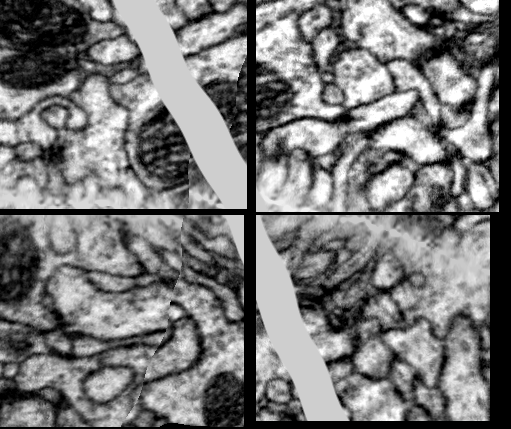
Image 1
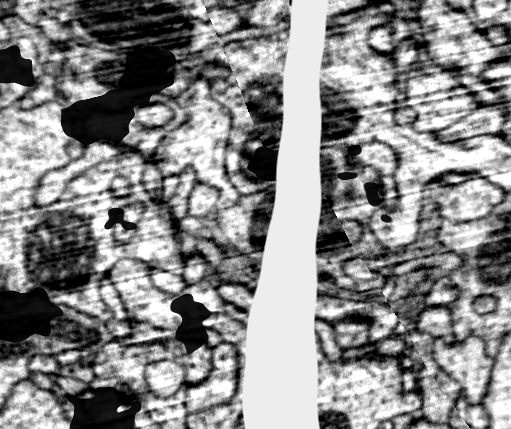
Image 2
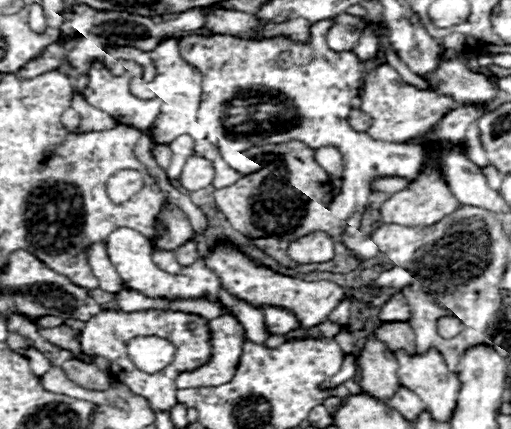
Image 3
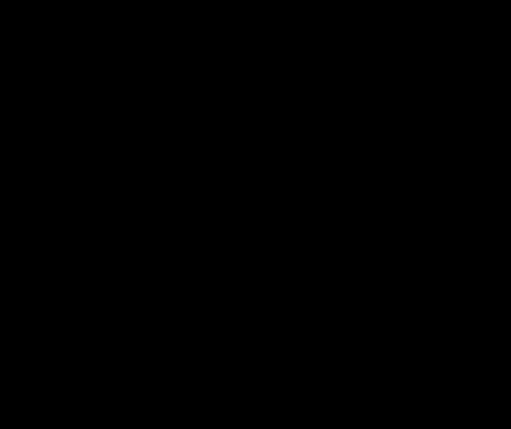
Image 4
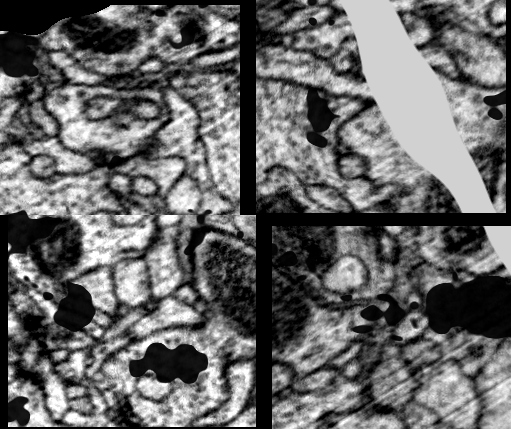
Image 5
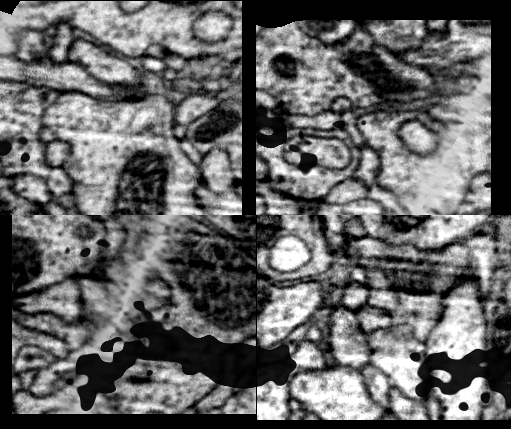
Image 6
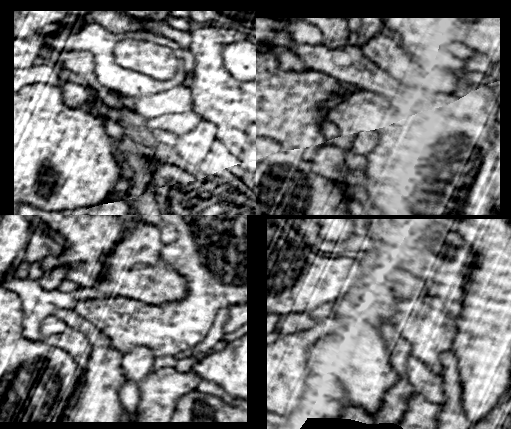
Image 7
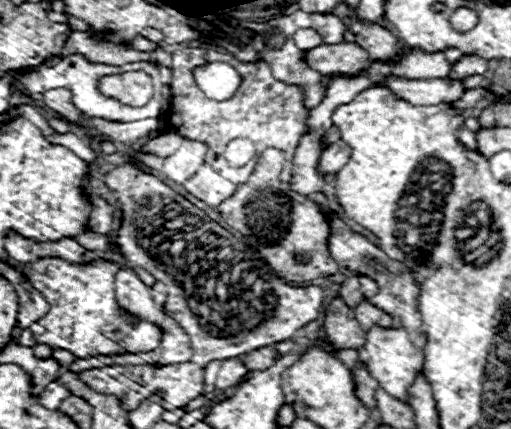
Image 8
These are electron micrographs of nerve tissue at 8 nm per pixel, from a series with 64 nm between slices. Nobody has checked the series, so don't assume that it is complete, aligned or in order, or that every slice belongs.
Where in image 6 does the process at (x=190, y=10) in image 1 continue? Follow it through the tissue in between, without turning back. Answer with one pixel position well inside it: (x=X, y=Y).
(x=405, y=31)

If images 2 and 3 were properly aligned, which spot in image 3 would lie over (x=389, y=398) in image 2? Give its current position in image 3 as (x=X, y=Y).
(x=325, y=380)

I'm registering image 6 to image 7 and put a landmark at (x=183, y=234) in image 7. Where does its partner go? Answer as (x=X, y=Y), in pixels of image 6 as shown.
(x=174, y=290)

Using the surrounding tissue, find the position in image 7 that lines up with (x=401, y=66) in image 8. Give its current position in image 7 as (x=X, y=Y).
(x=403, y=72)

